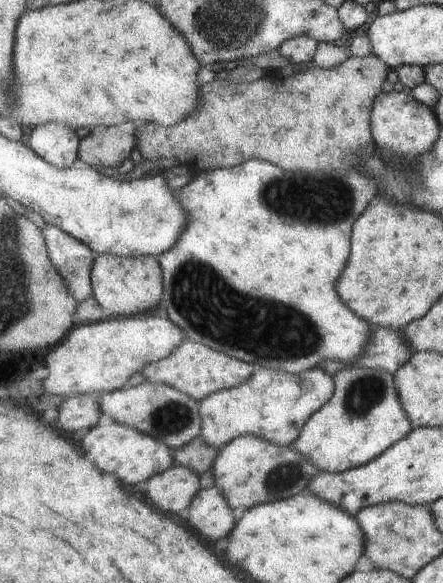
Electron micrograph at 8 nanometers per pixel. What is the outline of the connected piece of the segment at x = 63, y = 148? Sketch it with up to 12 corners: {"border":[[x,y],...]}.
{"border":[[49,122],[27,143],[52,166],[70,169],[80,142],[72,127]]}

